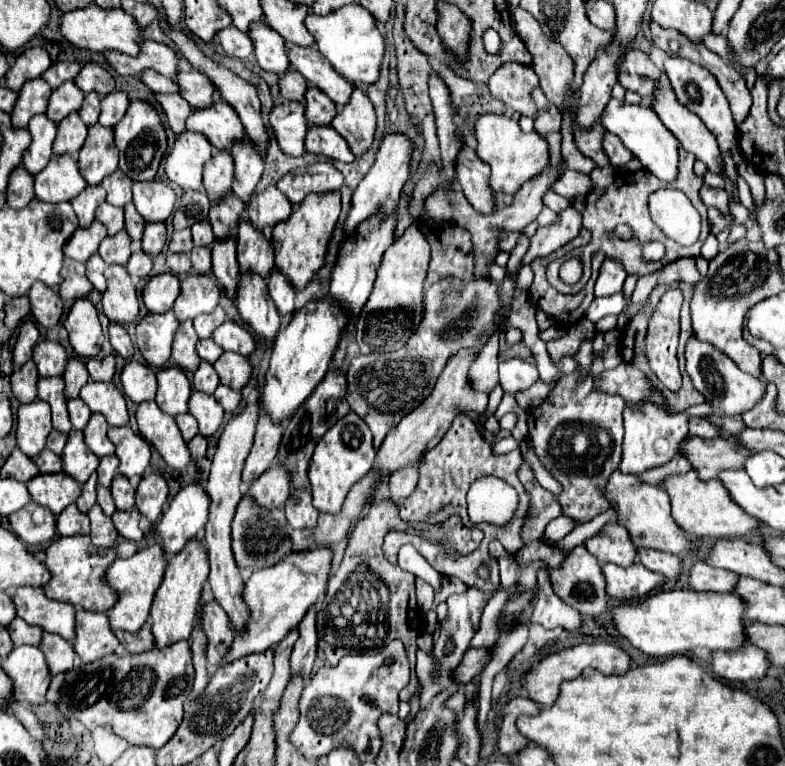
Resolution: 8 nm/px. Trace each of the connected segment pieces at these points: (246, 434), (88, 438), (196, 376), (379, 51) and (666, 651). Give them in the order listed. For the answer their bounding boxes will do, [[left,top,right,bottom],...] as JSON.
[[205,399,259,633],[83,413,115,457],[193,361,219,395],[305,3,385,85],[613,589,749,657]]

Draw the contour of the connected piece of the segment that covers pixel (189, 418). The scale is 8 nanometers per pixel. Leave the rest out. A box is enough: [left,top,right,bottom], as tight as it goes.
[175,413,197,441]

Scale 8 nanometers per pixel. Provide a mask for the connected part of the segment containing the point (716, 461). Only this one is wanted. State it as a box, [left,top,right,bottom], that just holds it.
[679,437,753,481]

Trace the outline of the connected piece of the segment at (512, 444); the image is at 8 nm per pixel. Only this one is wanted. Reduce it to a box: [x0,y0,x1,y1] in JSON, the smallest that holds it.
[491,437,517,455]

